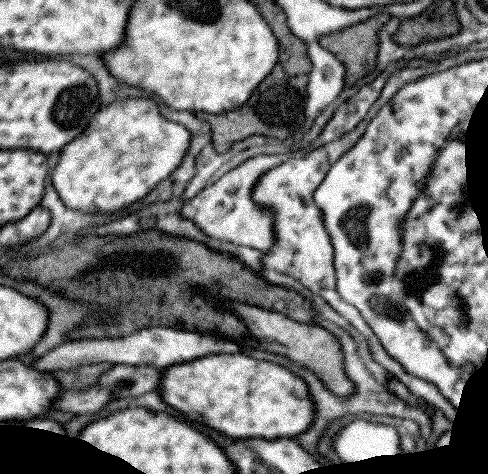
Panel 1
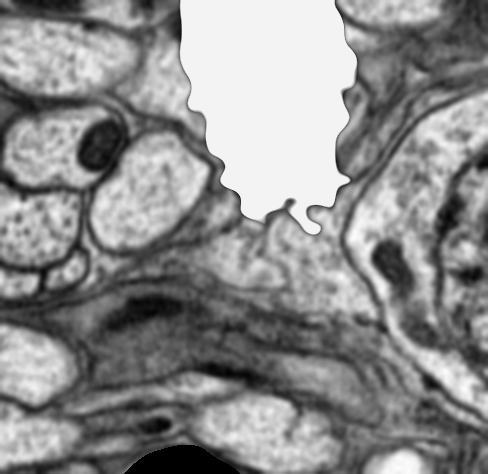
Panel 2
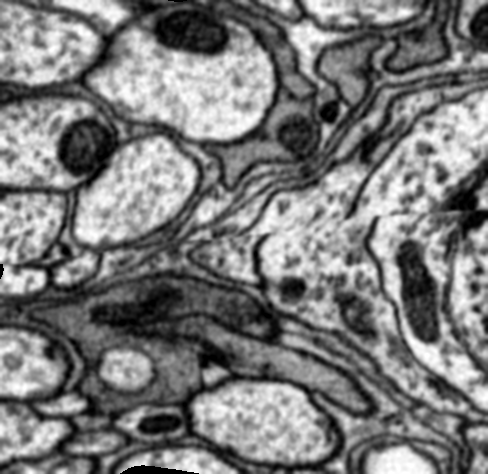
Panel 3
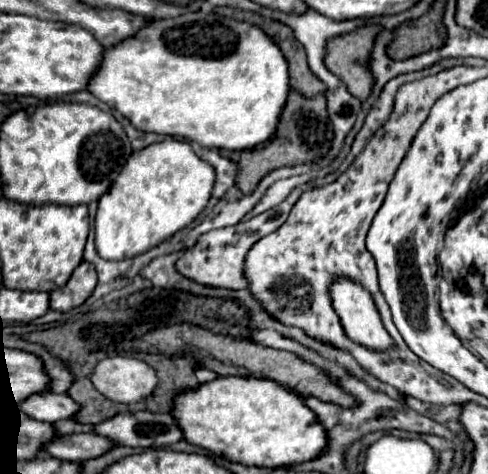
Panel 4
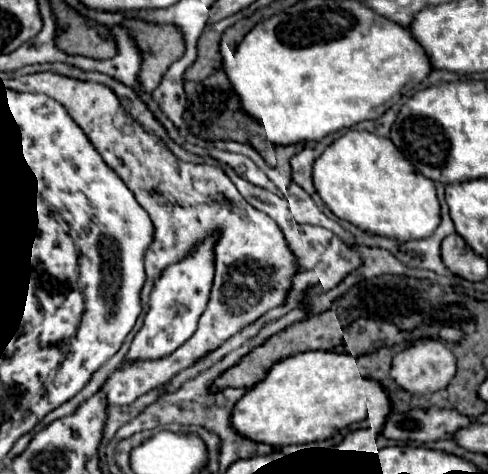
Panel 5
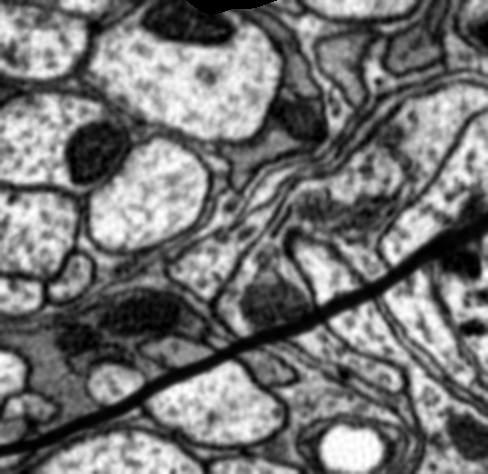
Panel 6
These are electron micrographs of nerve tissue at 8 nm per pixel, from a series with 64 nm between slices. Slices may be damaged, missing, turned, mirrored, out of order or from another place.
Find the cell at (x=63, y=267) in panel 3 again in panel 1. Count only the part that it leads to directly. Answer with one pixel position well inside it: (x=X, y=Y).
(x=19, y=233)

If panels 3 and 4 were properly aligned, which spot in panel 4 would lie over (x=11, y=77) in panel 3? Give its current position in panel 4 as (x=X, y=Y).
(x=22, y=91)

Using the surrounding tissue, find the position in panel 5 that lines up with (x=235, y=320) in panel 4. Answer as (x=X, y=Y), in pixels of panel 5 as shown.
(x=300, y=302)

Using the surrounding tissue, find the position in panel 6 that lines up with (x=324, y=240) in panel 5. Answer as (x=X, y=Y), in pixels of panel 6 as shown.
(x=207, y=250)

